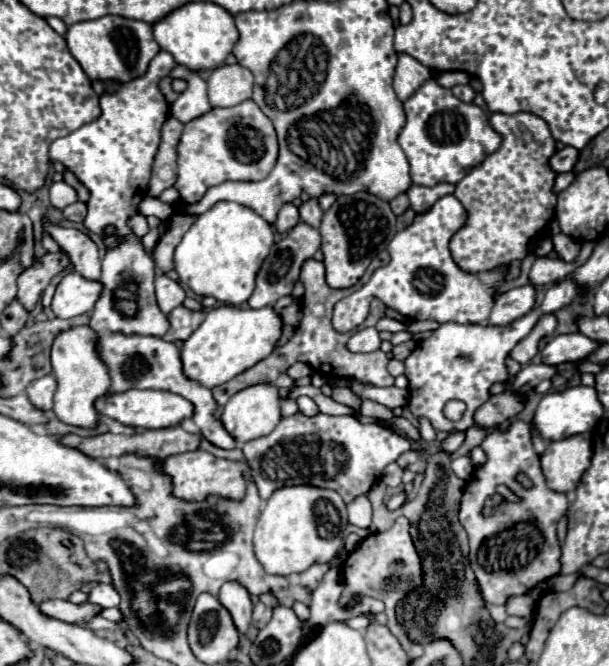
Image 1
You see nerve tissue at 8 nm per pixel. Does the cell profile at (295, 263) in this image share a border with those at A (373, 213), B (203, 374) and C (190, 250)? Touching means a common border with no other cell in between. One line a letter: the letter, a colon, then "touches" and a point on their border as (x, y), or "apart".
A: touches (320, 238)
B: touches (258, 308)
C: touches (257, 273)

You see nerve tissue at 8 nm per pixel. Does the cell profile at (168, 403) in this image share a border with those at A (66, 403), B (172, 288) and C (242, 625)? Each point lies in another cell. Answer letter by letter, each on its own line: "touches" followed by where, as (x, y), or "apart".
A: touches (98, 399)
B: apart
C: apart

